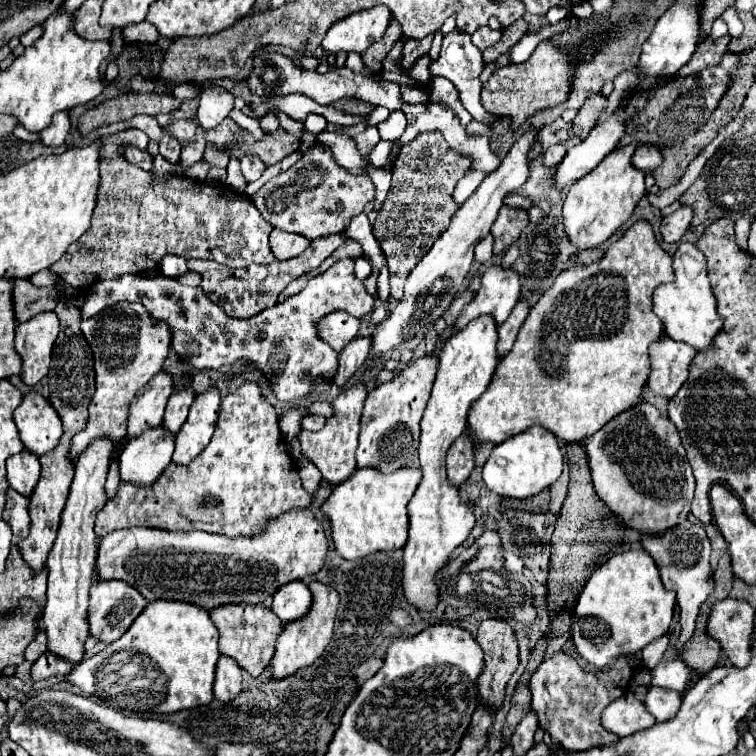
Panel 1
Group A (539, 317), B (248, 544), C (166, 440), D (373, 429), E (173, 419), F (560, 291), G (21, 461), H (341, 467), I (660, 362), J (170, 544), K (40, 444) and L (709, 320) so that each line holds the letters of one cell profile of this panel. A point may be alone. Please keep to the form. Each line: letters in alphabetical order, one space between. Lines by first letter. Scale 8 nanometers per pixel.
A F
B J
C
D
E
G
H
I
K
L

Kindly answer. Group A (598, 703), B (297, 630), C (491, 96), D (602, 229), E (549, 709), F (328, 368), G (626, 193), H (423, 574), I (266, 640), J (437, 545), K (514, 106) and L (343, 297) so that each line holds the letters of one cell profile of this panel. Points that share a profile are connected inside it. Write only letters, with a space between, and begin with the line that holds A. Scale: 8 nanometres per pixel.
A E
B
C K
D G
F L
H J
I

